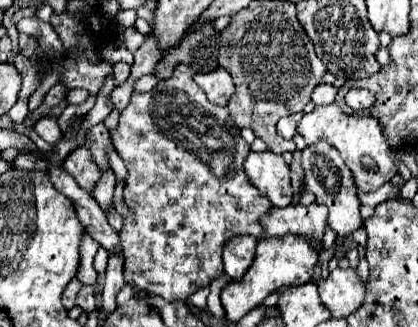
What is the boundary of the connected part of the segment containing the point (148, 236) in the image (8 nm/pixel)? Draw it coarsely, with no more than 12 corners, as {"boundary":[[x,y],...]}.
{"boundary":[[179,64],[131,96],[125,282],[185,302],[271,204]]}

